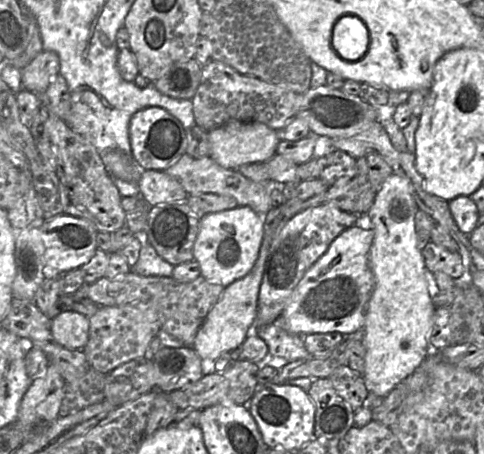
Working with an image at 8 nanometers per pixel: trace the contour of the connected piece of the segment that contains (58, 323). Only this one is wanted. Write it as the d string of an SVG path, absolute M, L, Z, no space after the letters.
M61 311L53 320L51 332L59 345L83 349L89 338L89 319L76 311Z

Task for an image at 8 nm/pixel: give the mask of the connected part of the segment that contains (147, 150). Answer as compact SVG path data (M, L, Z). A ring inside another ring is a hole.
M147 107L137 111L129 124L131 155L144 170L165 171L186 154L186 129L181 122L161 107Z

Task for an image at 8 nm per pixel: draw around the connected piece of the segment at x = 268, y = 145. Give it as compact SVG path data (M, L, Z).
M229 121L208 132L210 142L209 157L226 169L238 169L249 163L267 162L276 154L280 141L277 132L261 122Z

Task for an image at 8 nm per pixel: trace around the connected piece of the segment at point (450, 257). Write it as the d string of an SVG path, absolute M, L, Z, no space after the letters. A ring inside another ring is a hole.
M429 241L422 248L422 255L425 266L431 273L443 272L454 280L463 280L466 277L466 270L459 252L450 252Z

